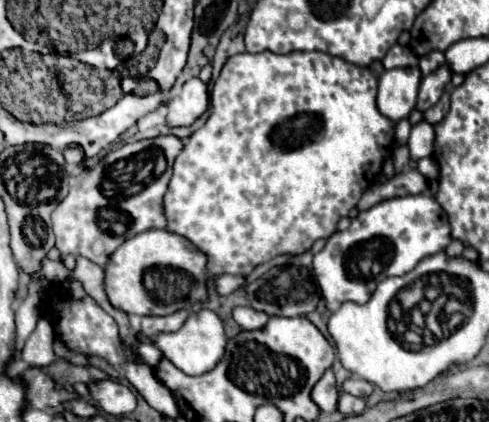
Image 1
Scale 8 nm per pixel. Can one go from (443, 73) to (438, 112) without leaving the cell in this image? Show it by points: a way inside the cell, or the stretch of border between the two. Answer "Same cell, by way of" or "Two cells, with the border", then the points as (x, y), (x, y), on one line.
Two cells, with the border (423, 115), (438, 103), (443, 91), (448, 88)

